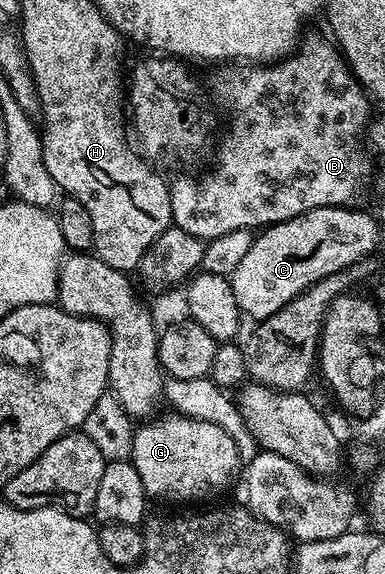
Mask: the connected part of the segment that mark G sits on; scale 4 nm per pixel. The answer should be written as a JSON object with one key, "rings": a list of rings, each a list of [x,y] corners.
{"rings":[[[157,414],[135,428],[130,462],[138,469],[149,500],[196,503],[226,490],[242,471],[239,450],[230,433],[204,420],[171,414]]]}

